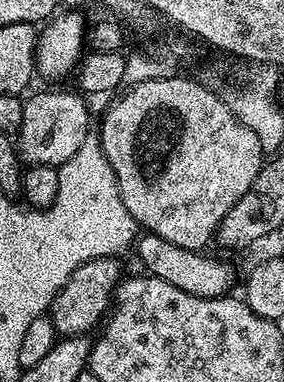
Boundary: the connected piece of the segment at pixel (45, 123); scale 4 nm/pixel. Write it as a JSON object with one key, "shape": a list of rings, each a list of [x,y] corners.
{"shape":[[[78,91],[73,92],[35,92],[23,100],[21,126],[17,133],[17,147],[20,157],[28,165],[64,164],[89,139],[87,132],[91,128],[91,112]]]}

